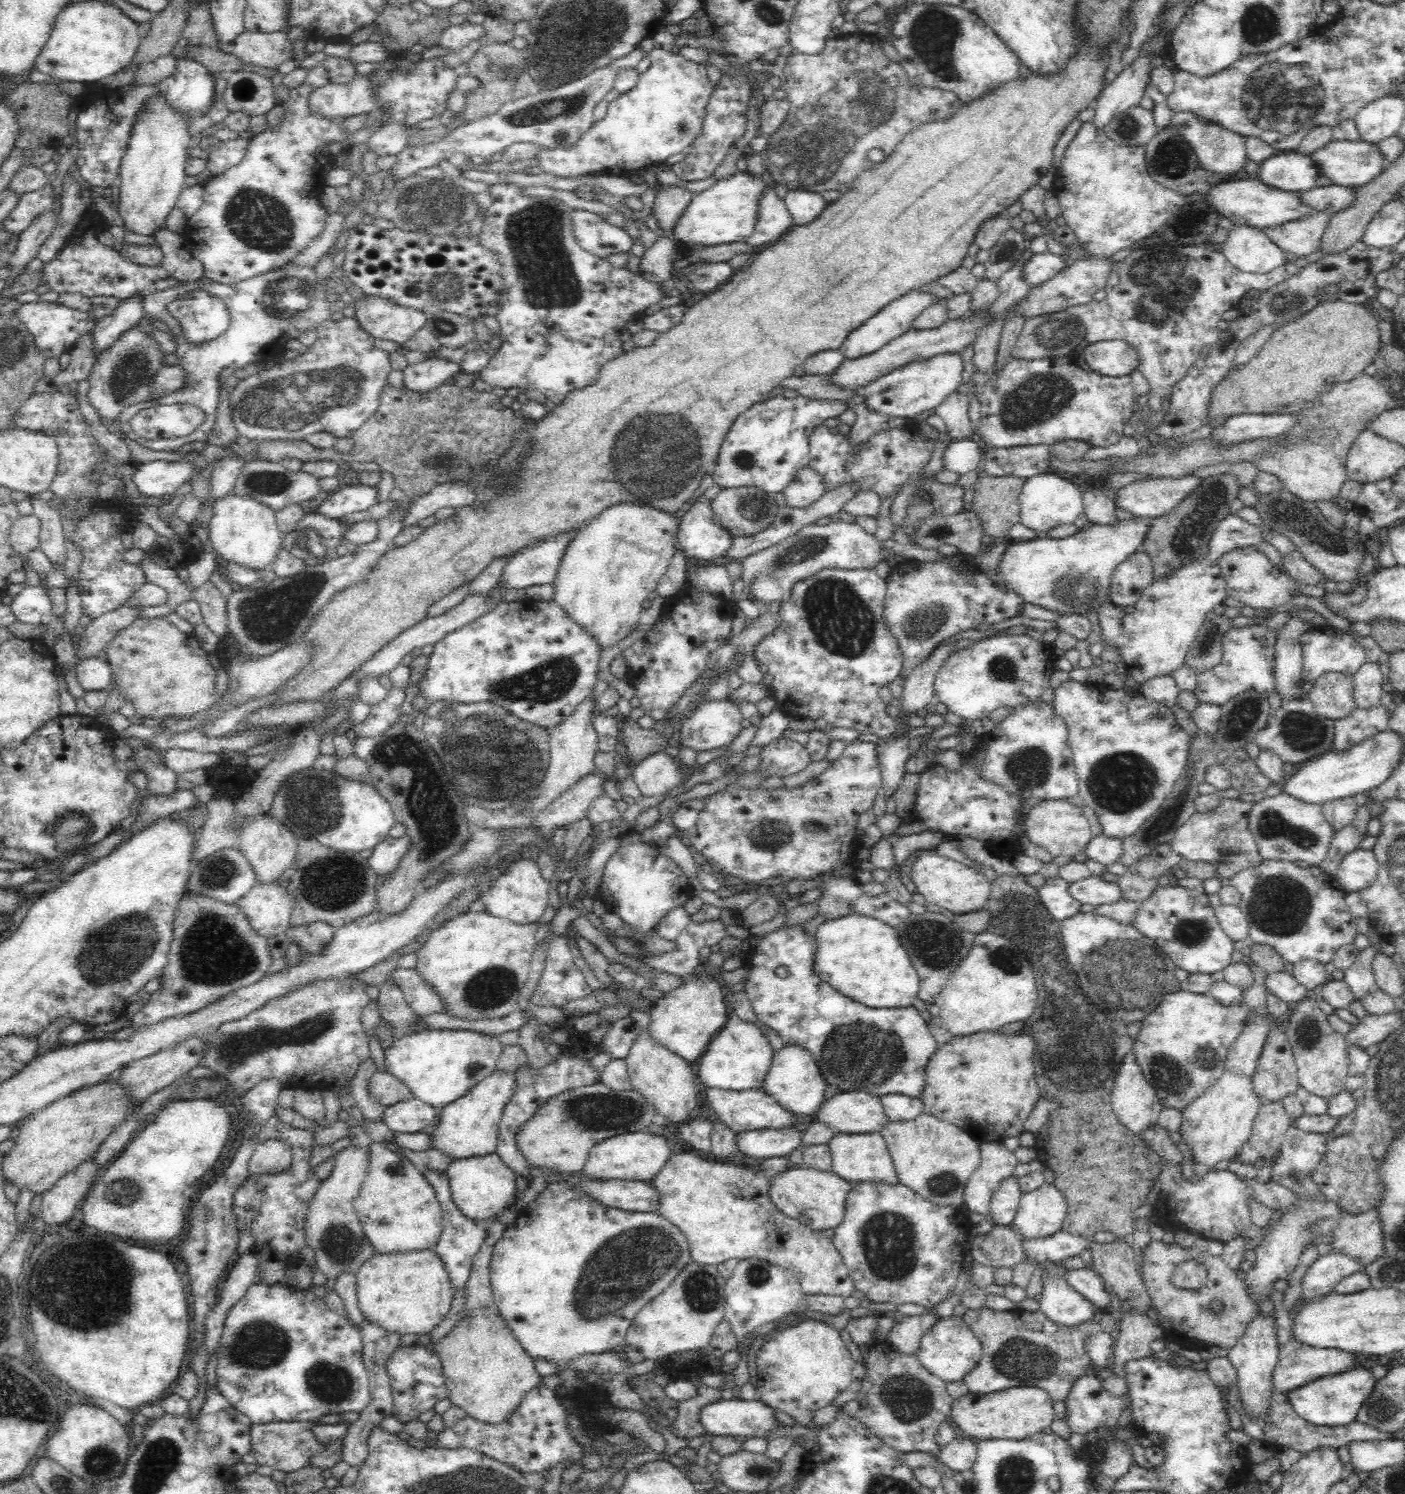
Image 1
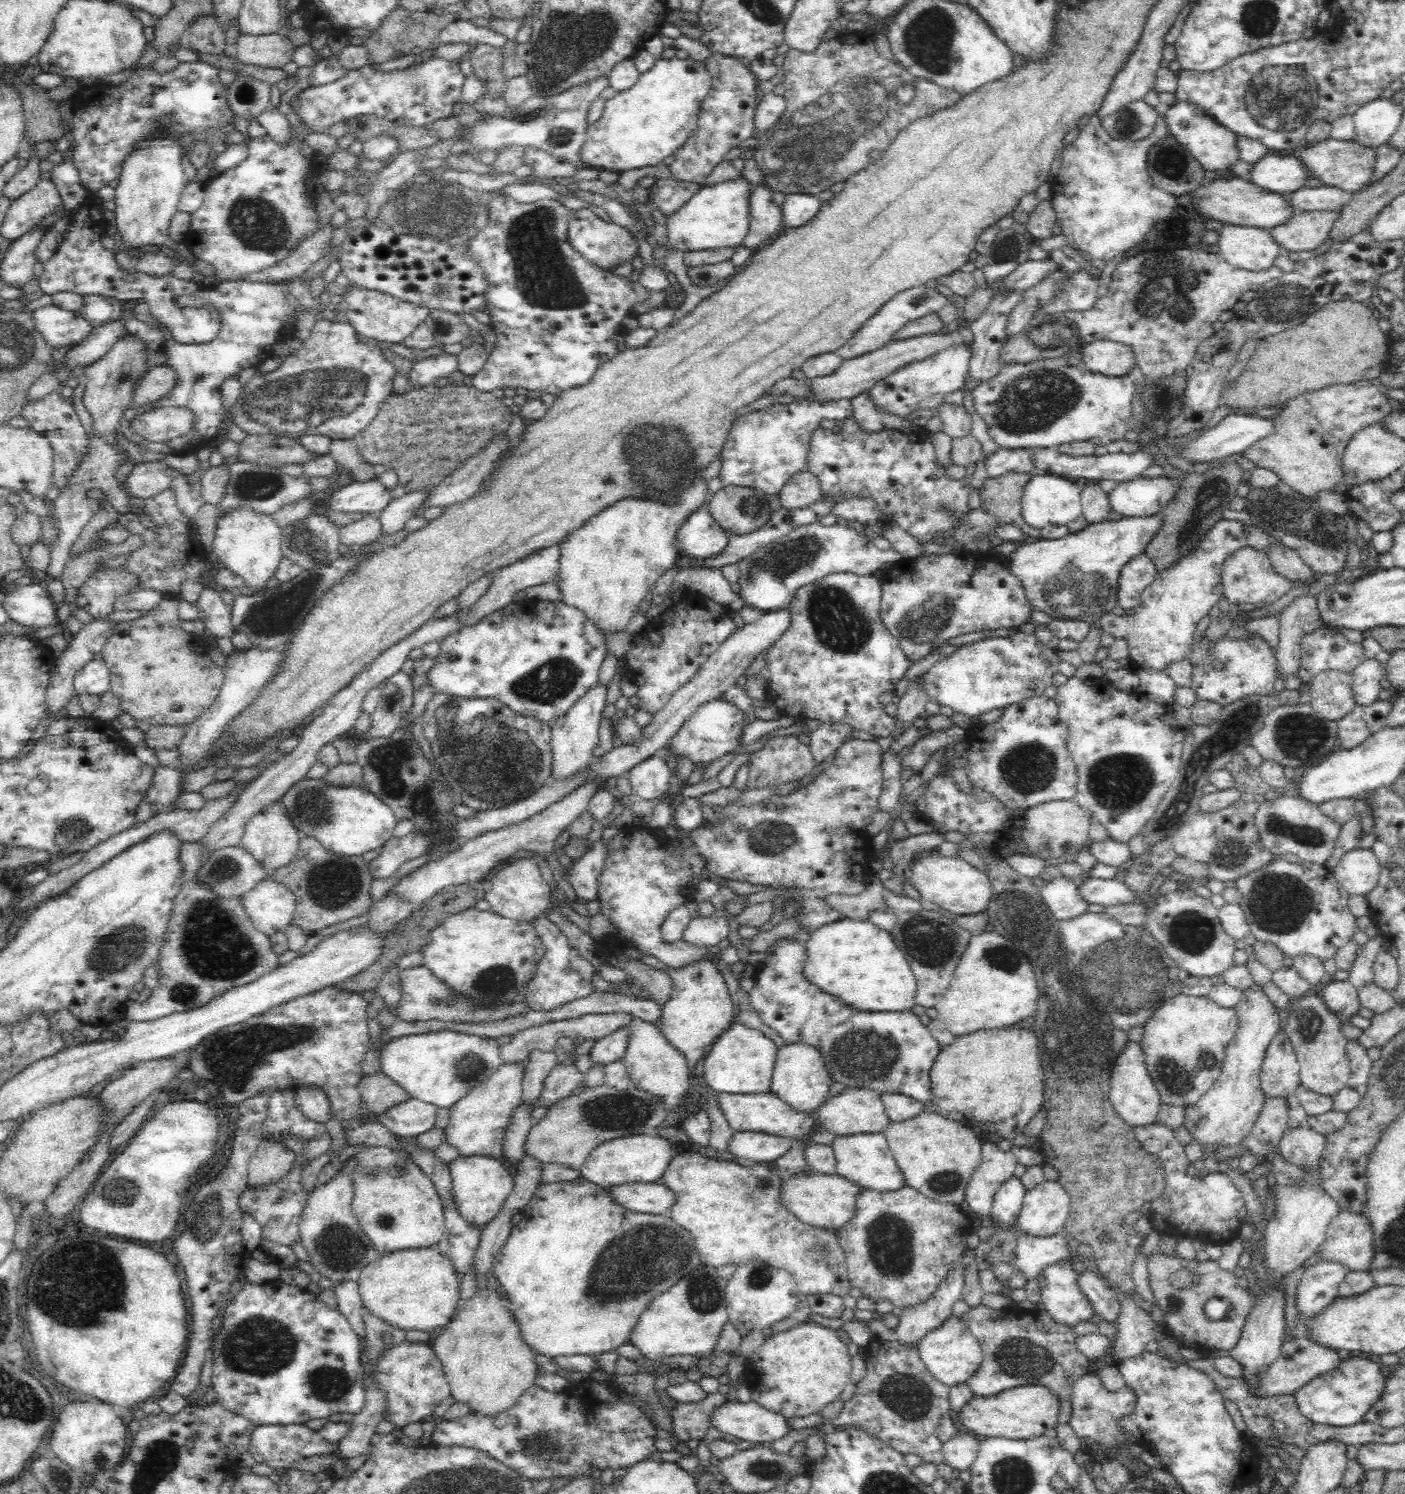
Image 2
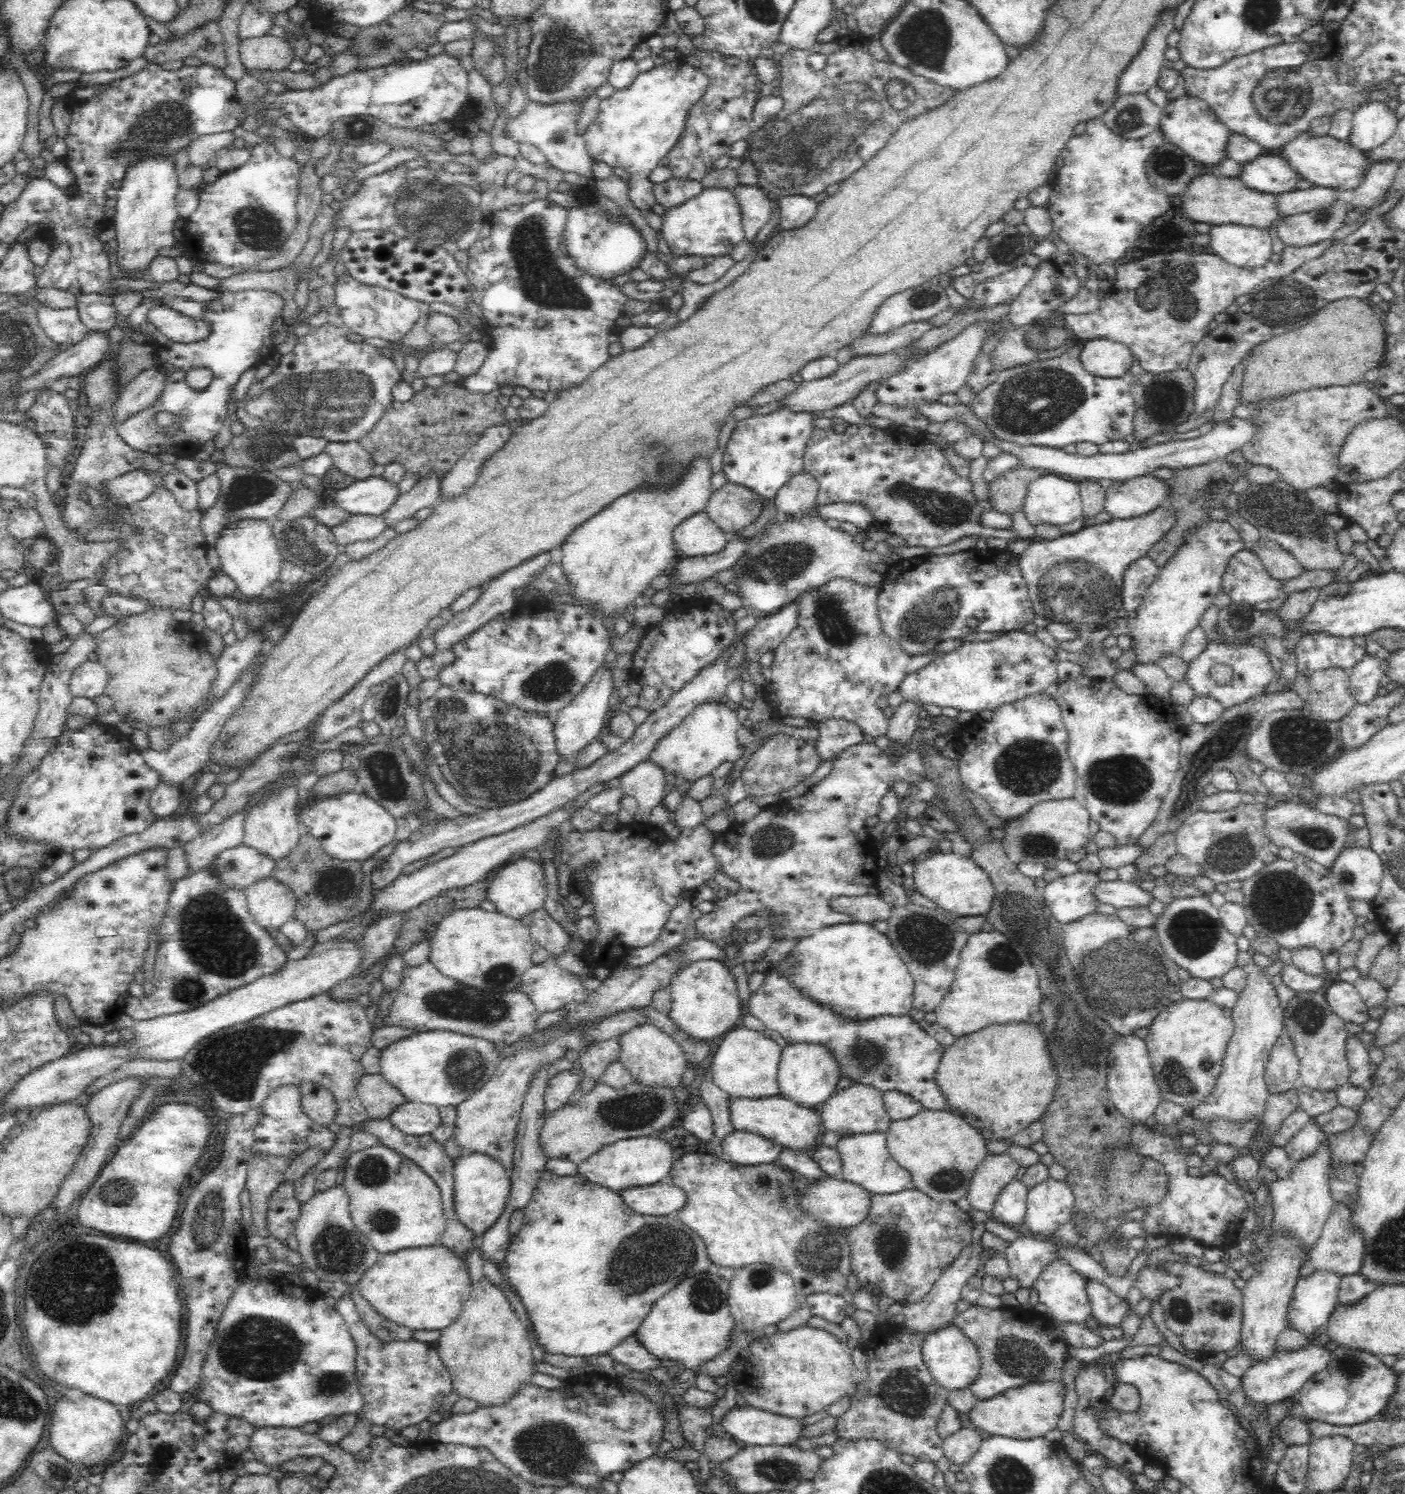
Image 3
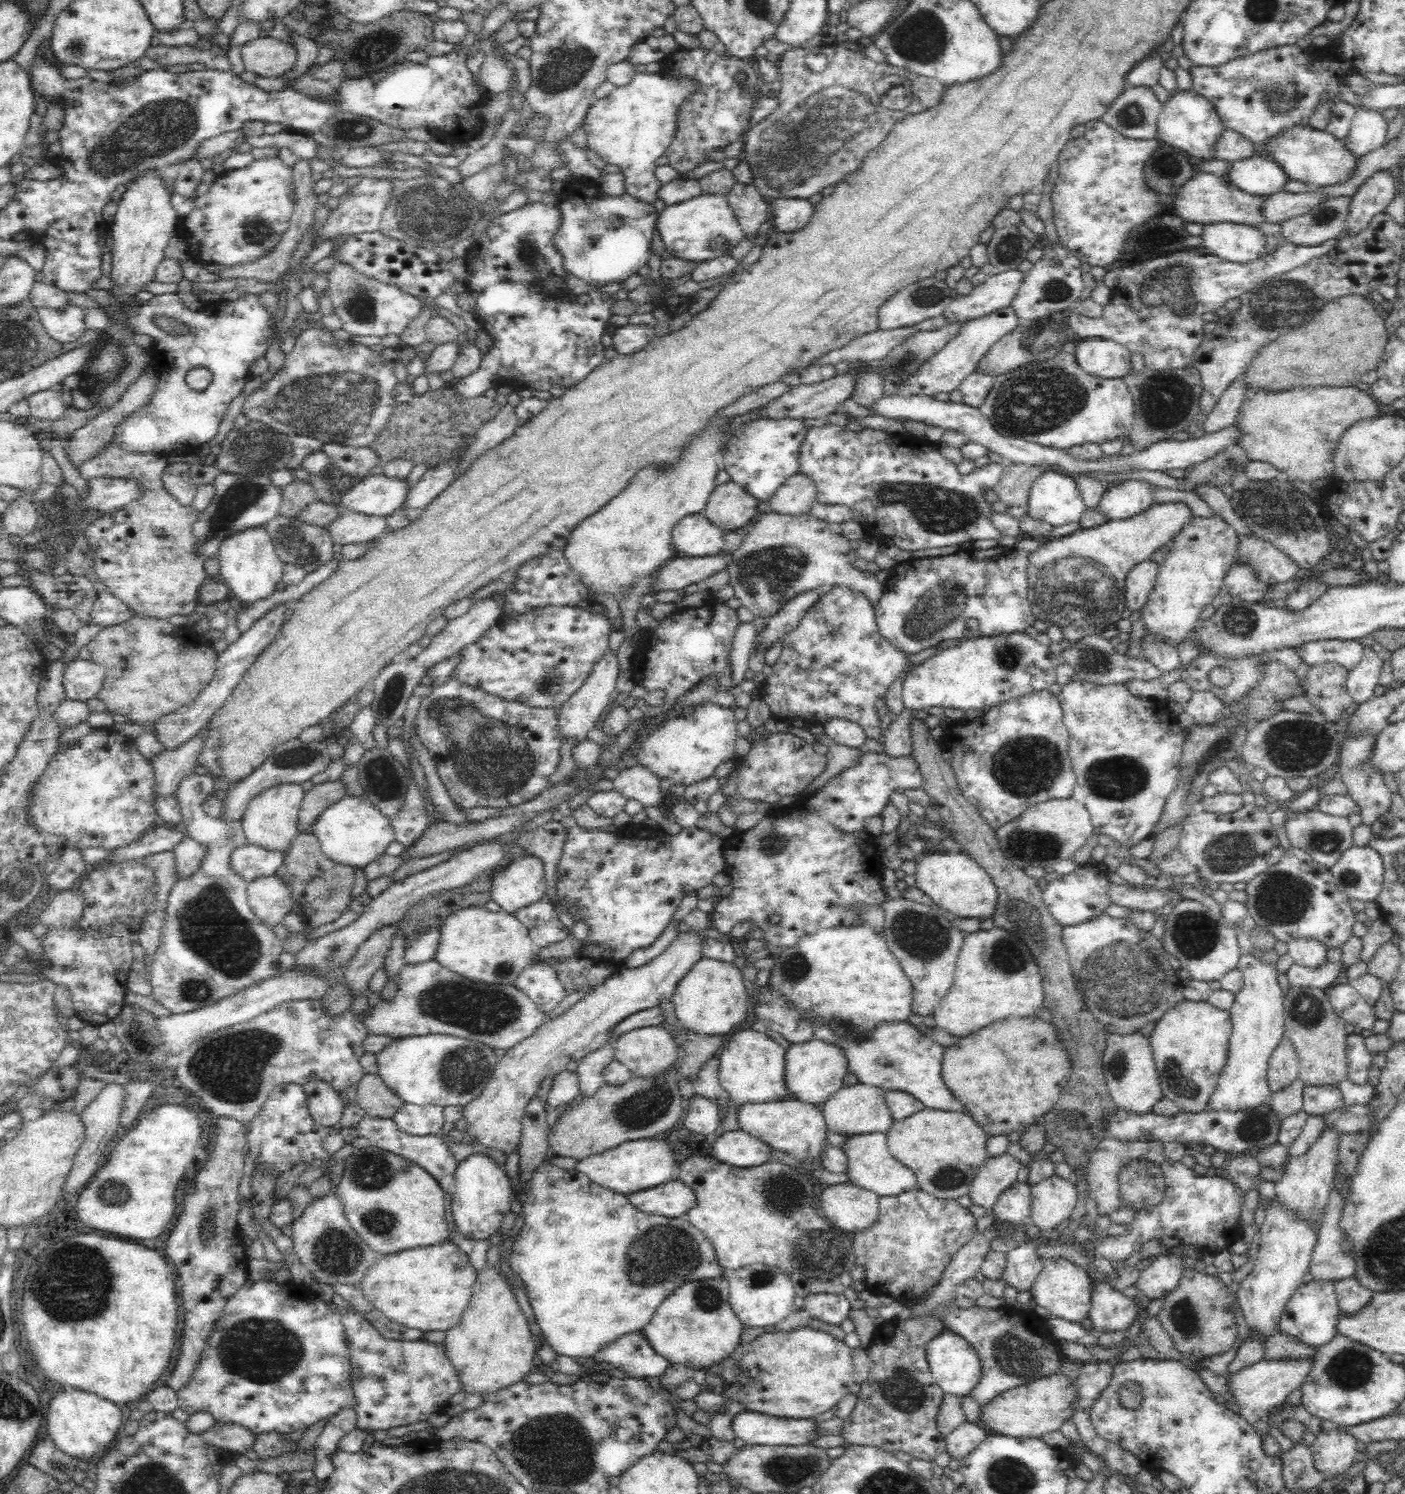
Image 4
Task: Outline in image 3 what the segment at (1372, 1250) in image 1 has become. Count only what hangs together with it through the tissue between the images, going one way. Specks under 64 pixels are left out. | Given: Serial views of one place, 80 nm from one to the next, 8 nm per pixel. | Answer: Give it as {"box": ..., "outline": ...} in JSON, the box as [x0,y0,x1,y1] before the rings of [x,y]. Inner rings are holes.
{"box":[1309,1202,1366,1277],"outline":[[[1335,1202],[1333,1211],[1323,1226],[1322,1236],[1310,1254],[1309,1260],[1312,1266],[1315,1270],[1335,1270],[1336,1274],[1343,1277],[1346,1274],[1360,1272],[1364,1256],[1366,1256],[1364,1233],[1353,1224],[1351,1209],[1342,1203]]]}

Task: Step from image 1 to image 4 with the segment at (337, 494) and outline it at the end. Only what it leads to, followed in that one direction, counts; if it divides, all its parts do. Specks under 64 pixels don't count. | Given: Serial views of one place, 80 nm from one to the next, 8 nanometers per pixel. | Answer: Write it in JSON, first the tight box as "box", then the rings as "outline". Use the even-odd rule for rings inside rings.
{"box":[340,475,408,517],"outline":[[[366,475],[358,483],[349,486],[340,497],[340,506],[348,510],[364,513],[370,516],[387,517],[401,506],[408,494],[408,484],[405,478],[388,478],[386,475]]]}

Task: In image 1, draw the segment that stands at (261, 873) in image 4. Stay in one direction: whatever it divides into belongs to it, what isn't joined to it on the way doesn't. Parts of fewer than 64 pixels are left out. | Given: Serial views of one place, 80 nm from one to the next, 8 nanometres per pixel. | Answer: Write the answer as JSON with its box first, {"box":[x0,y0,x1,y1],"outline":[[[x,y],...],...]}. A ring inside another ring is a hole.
{"box":[185,847,256,905],"outline":[[[236,847],[216,851],[202,860],[191,862],[185,893],[200,894],[227,905],[236,904],[256,884],[256,875],[246,857]]]}

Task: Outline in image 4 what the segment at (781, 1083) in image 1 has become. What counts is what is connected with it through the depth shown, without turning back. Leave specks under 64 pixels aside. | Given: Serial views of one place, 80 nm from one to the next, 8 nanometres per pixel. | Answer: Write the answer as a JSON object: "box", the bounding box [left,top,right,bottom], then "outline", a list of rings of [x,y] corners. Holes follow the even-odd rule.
{"box":[784,1039,847,1107],"outline":[[[818,1039],[800,1044],[790,1043],[784,1058],[784,1085],[790,1099],[820,1107],[842,1088],[842,1079],[847,1073],[846,1064],[844,1051],[836,1045]]]}

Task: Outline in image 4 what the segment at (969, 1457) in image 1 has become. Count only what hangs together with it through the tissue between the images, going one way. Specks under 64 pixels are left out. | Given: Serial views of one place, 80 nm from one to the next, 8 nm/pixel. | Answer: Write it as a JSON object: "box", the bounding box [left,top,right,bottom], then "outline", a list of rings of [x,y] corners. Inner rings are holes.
{"box":[945,1421,988,1458],"outline":[[[966,1421],[948,1436],[945,1436],[946,1448],[950,1458],[967,1457],[988,1435],[984,1426]]]}

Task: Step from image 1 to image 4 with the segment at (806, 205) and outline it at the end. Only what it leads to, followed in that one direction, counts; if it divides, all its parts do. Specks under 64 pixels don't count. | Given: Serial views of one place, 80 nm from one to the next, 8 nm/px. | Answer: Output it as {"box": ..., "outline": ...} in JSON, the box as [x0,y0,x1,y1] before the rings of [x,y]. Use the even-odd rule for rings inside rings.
{"box":[770,198,814,233],"outline":[[[806,198],[771,199],[770,204],[774,229],[781,233],[801,230],[808,225],[814,212],[814,204]]]}

